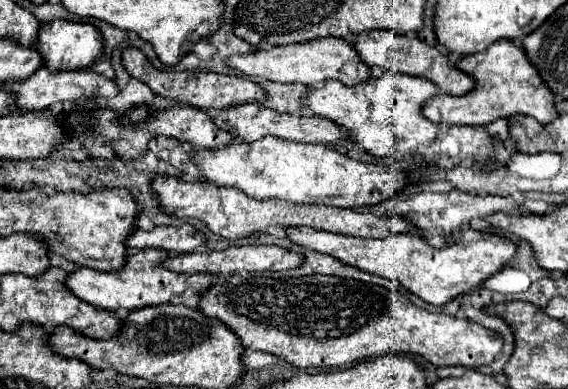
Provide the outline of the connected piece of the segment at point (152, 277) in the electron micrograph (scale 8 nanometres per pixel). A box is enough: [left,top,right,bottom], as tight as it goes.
[67,249,215,311]

